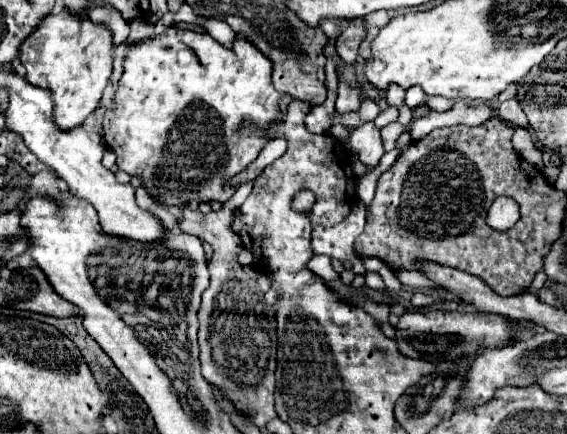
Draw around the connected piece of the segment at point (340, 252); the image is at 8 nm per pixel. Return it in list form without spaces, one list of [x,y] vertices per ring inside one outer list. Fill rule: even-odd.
[[[358,200],[358,204],[352,206],[352,212],[344,222],[336,226],[312,226],[312,252],[314,254],[327,255],[341,261],[352,263],[355,275],[365,275],[367,270],[362,261],[354,254],[354,242],[356,236],[362,234],[366,224],[366,206]]]

